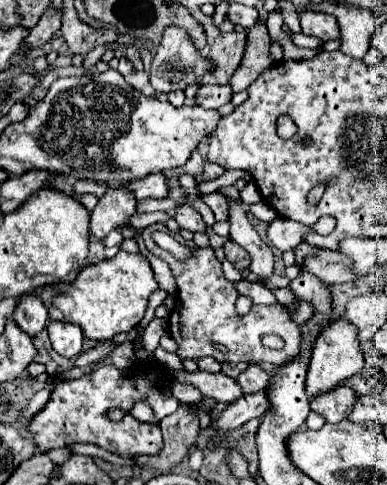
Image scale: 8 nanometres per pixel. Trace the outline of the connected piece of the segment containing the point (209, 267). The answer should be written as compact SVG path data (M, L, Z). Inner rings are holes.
M155 224L155 226L147 226L141 232L145 246L151 254L163 258L173 272L173 278L177 282L177 304L171 312L169 318L169 336L177 342L179 350L179 358L201 358L201 356L213 356L215 360L219 360L221 364L237 364L237 362L247 362L247 364L259 364L259 362L273 362L273 364L287 364L291 360L295 360L295 356L299 356L301 352L301 330L295 324L295 320L291 318L289 308L283 306L253 306L249 310L249 314L239 316L235 310L235 300L237 300L237 292L233 288L233 282L229 282L223 276L221 264L217 262L213 248L199 248L193 242L183 240L177 232L171 232L165 224ZM155 230L163 230L167 234L171 234L175 240L179 240L185 246L191 246L195 250L193 258L189 258L187 262L179 262L175 260L167 250L161 250L153 240L151 240L151 232ZM265 334L277 334L285 340L285 348L283 350L269 350L261 344L261 336ZM217 346L225 346L227 352L223 354L221 350L217 350Z

